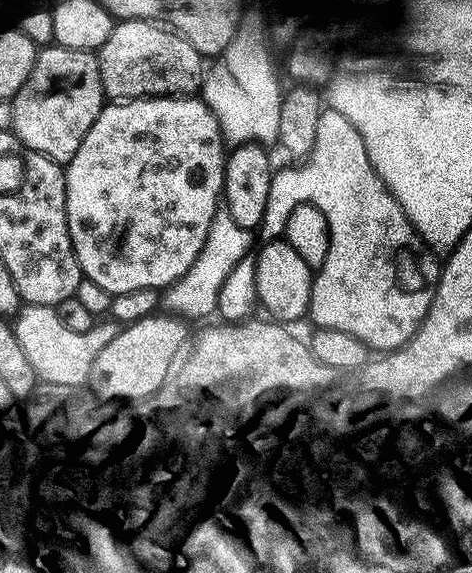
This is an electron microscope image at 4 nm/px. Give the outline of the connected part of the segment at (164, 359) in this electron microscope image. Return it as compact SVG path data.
M175 315L160 316L142 318L136 324L121 328L114 343L110 343L110 347L106 347L106 351L102 351L98 359L94 359L90 389L101 402L144 401L147 397L155 398L167 383L168 374L189 344L189 322Z

